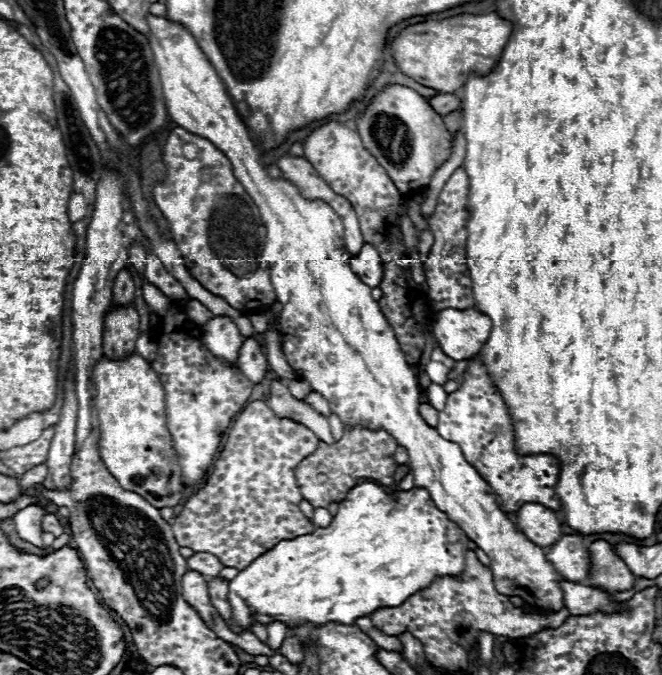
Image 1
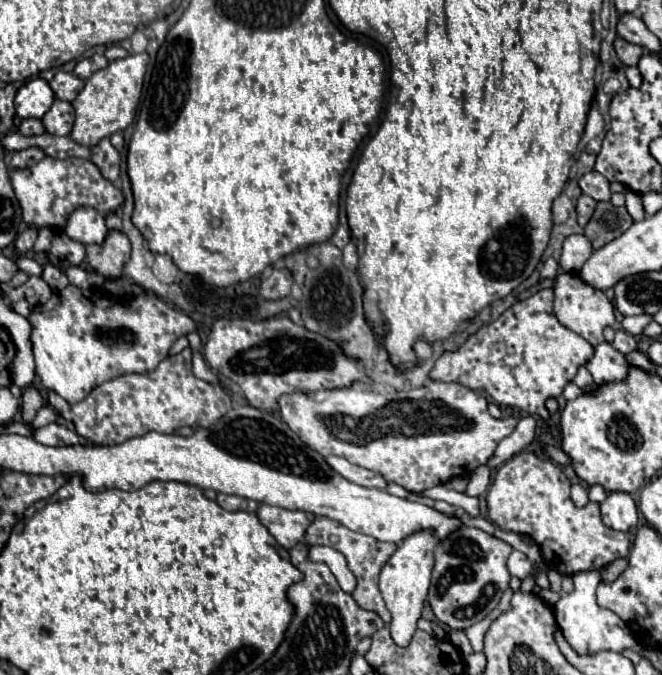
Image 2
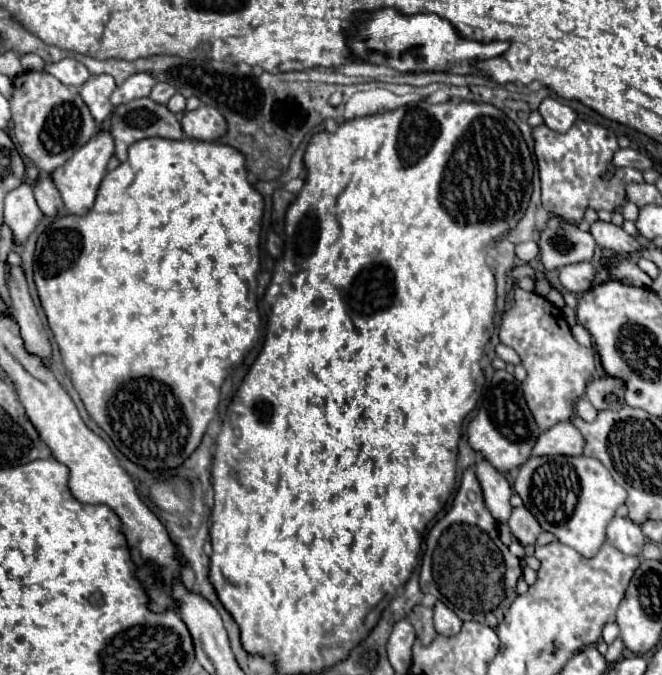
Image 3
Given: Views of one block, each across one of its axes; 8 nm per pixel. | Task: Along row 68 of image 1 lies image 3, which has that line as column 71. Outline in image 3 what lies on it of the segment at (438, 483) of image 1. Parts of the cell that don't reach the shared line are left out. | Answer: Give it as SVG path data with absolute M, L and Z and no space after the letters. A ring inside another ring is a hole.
M98 132L64 166L60 166L58 170L52 172L50 178L52 178L54 186L58 188L68 214L84 216L94 206L94 198L96 198L96 192L98 192L98 186L100 186L100 182L102 182L102 178L106 174L106 164L108 164L112 154L114 154L114 140L112 140L110 132Z

